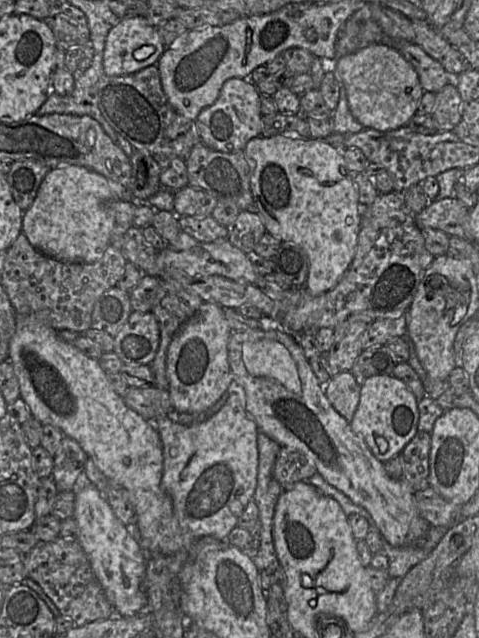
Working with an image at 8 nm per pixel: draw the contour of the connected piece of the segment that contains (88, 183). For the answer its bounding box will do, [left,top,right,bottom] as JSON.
[22,164,133,263]

